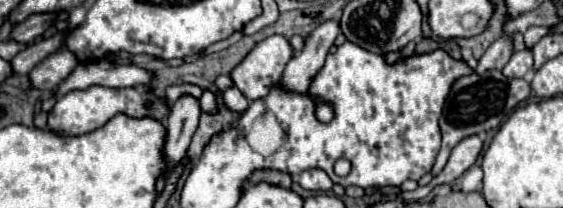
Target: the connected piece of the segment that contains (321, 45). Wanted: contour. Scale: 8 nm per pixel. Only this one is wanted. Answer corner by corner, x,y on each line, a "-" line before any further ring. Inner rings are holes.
326,20
318,24
306,36
304,48
298,54
294,54
294,58
288,62
284,76
282,76
282,84
288,90
304,94
308,90
310,78
324,66
324,58
338,34
340,30
338,30
336,20

